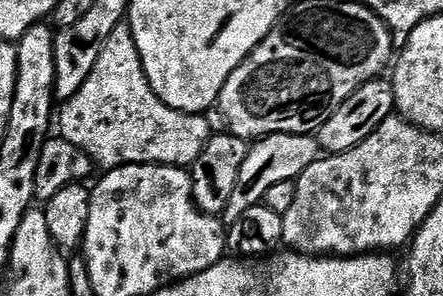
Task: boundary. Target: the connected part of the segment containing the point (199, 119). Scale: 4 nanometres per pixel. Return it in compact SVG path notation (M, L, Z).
M125 22L111 30L111 38L107 38L107 43L103 45L99 62L95 62L95 70L91 70L87 82L79 86L77 93L60 105L59 120L60 116L60 139L86 152L101 170L118 168L124 164L166 164L172 168L188 169L197 161L199 154L203 154L211 135L204 115L175 110L164 104L155 90L151 90L139 58L139 46L135 46L135 38Z

